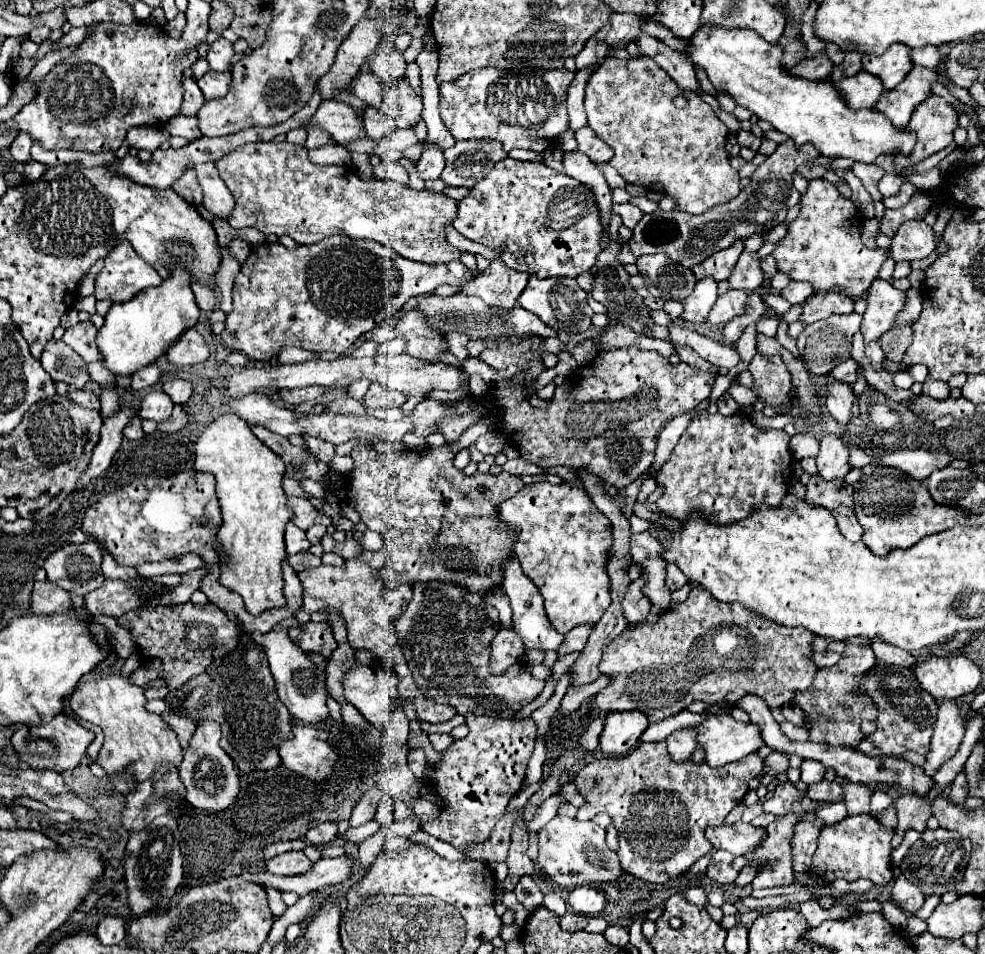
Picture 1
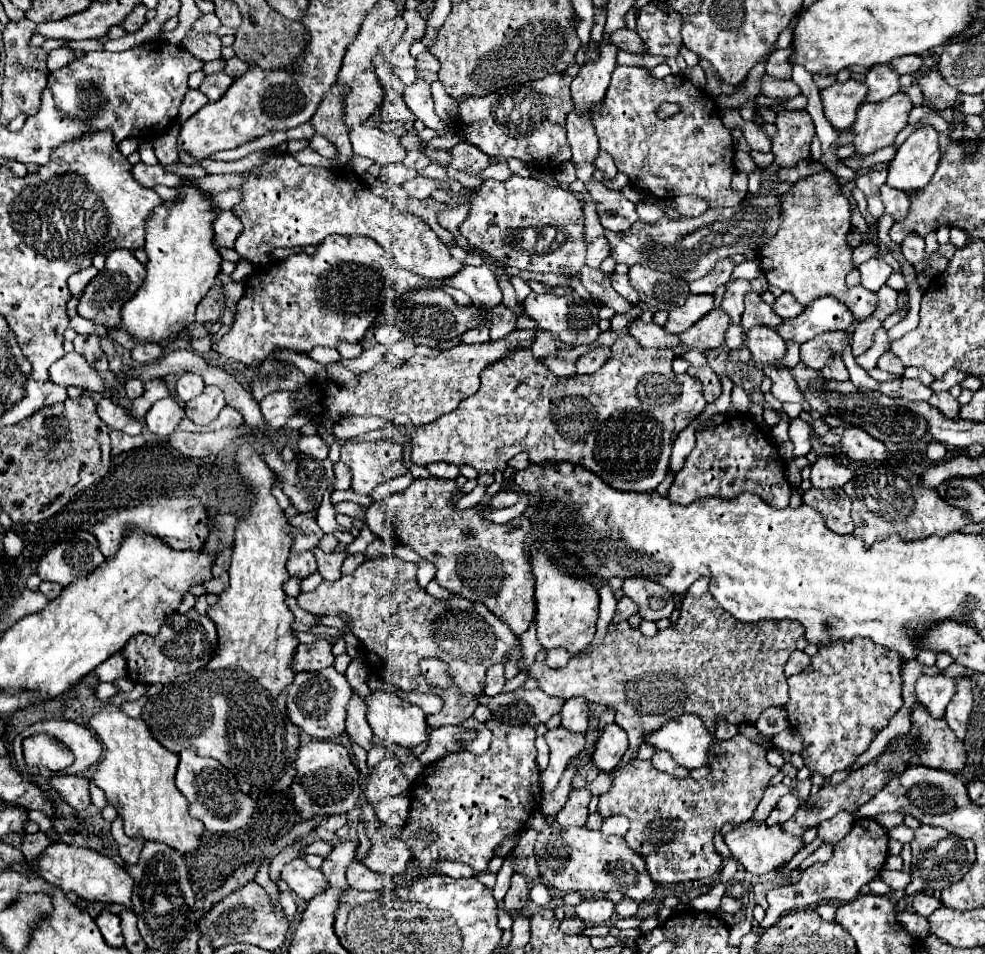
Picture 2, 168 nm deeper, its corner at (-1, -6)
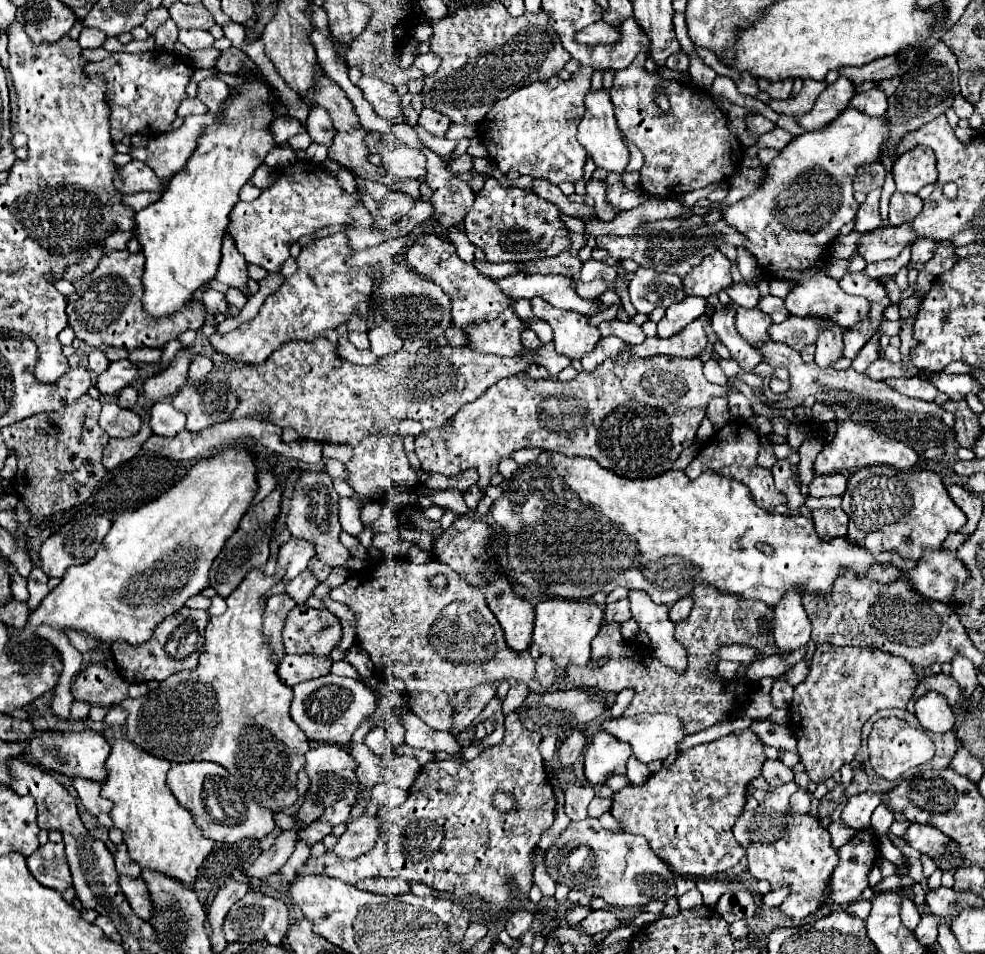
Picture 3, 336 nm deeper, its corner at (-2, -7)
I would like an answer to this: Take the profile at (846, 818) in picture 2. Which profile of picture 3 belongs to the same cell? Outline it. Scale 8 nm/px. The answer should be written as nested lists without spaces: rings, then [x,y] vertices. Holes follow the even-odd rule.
[[[865,791],[865,793],[849,797],[849,801],[845,803],[843,813],[841,813],[841,823],[845,827],[857,829],[857,831],[867,829],[871,813],[875,811],[875,807],[879,803],[881,803],[881,795],[871,793],[871,791]]]

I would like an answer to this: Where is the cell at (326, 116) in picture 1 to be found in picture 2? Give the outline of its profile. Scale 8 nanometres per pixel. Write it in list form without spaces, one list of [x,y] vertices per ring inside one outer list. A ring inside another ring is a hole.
[[[362,124],[350,132],[350,142],[354,154],[366,156],[380,166],[388,166],[392,162],[402,162],[406,156],[406,148],[400,144],[400,138],[388,134],[376,126]]]

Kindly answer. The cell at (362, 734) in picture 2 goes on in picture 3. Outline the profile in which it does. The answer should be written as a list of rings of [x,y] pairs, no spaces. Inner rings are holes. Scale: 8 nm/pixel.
[[[349,743],[349,753],[357,761],[357,779],[363,787],[373,787],[383,781],[383,759],[373,755],[363,743]]]

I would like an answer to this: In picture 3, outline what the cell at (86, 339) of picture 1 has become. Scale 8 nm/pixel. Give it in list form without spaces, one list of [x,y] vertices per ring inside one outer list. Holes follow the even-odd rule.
[[[91,349],[91,353],[89,353],[89,369],[95,371],[97,375],[101,375],[101,373],[107,371],[107,367],[109,367],[107,355],[101,349]]]

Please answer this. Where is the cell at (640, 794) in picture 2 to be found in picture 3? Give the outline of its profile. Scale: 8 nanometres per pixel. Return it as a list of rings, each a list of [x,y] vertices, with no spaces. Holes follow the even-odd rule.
[[[749,731],[739,735],[731,733],[713,743],[705,743],[685,749],[677,755],[669,769],[661,769],[645,779],[641,785],[625,785],[613,795],[611,815],[623,823],[623,831],[643,835],[653,849],[653,853],[665,861],[671,873],[681,877],[713,877],[721,871],[735,867],[743,857],[745,849],[735,841],[731,827],[745,807],[745,793],[751,779],[761,777],[761,767],[765,763],[763,743]]]

